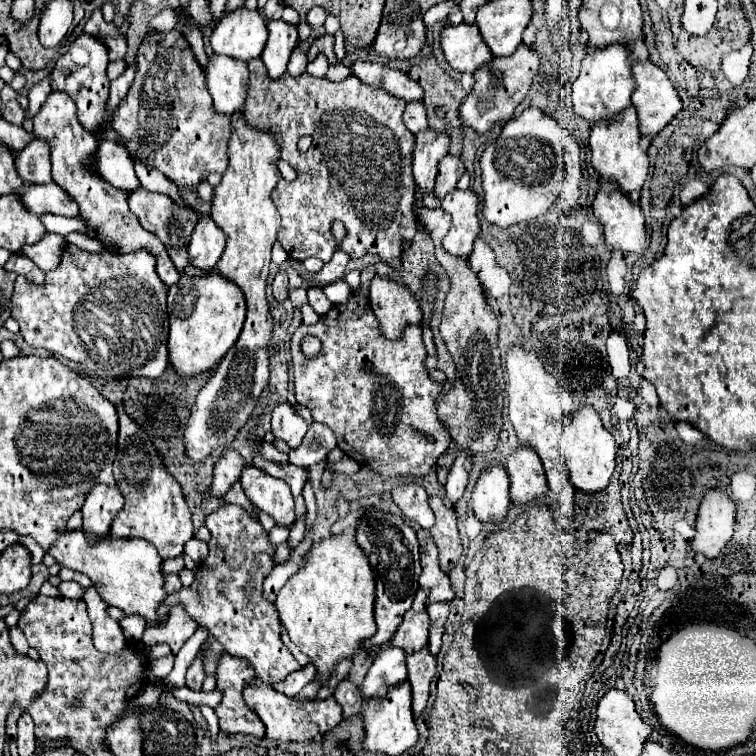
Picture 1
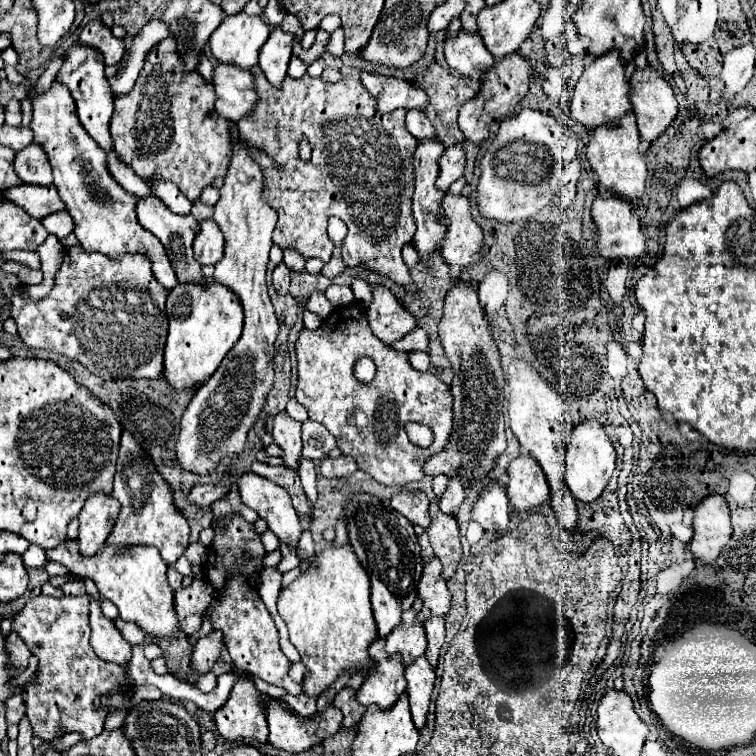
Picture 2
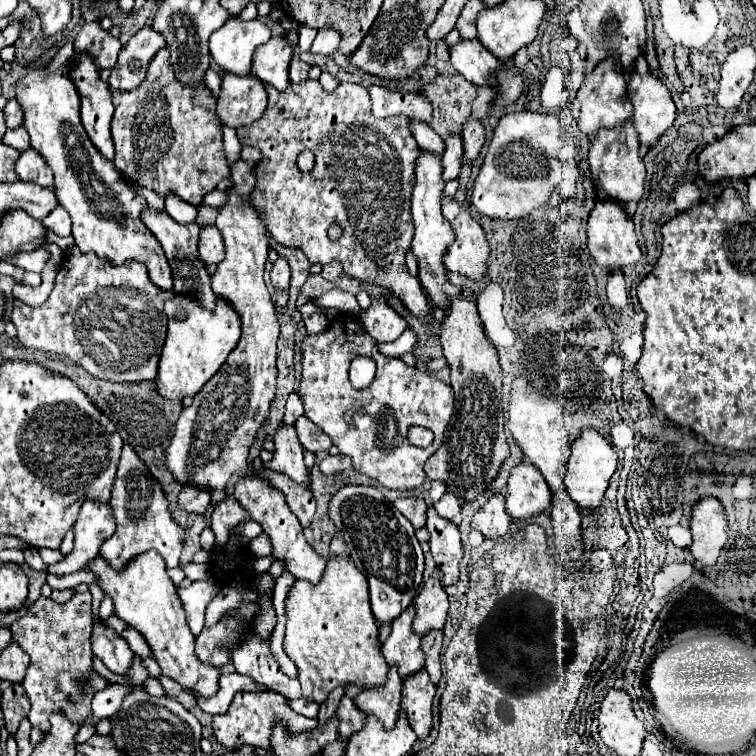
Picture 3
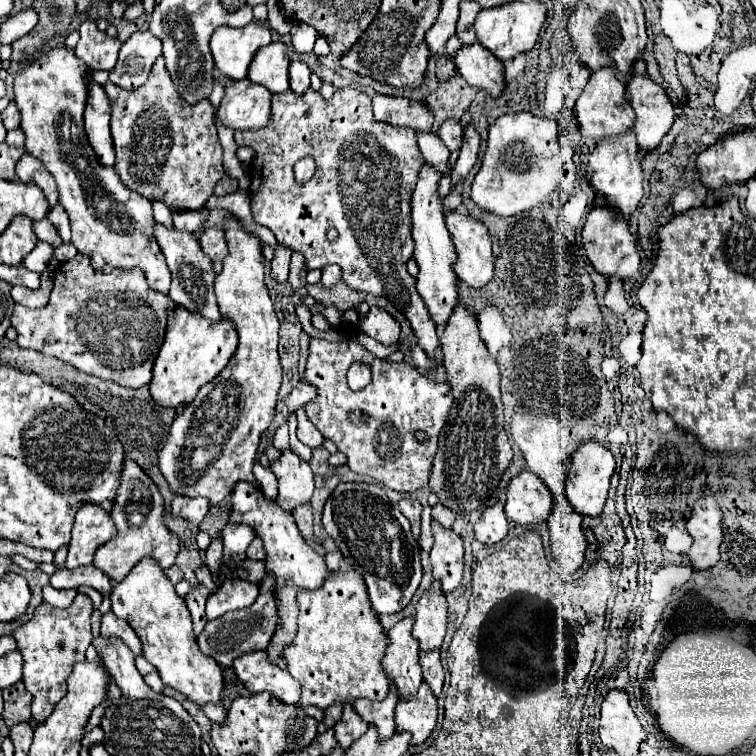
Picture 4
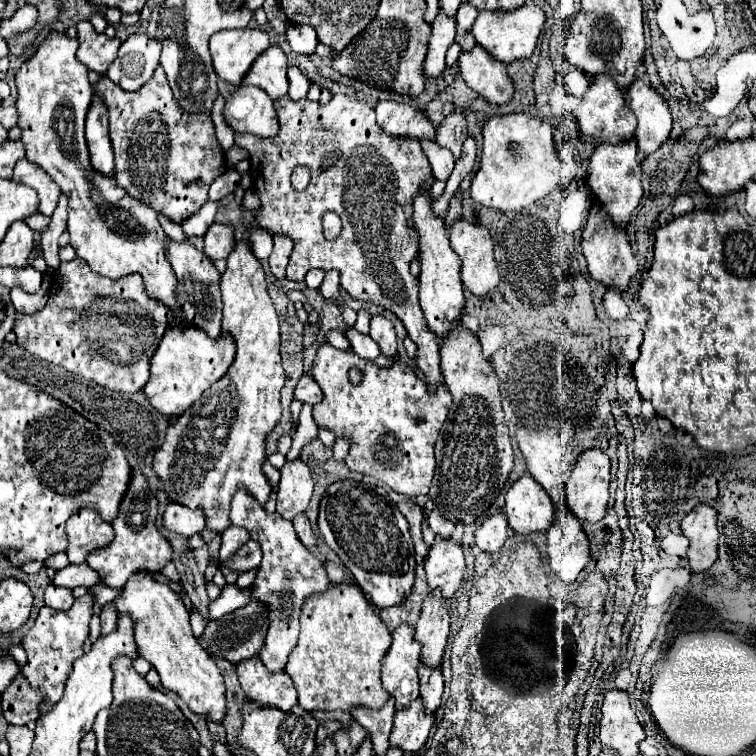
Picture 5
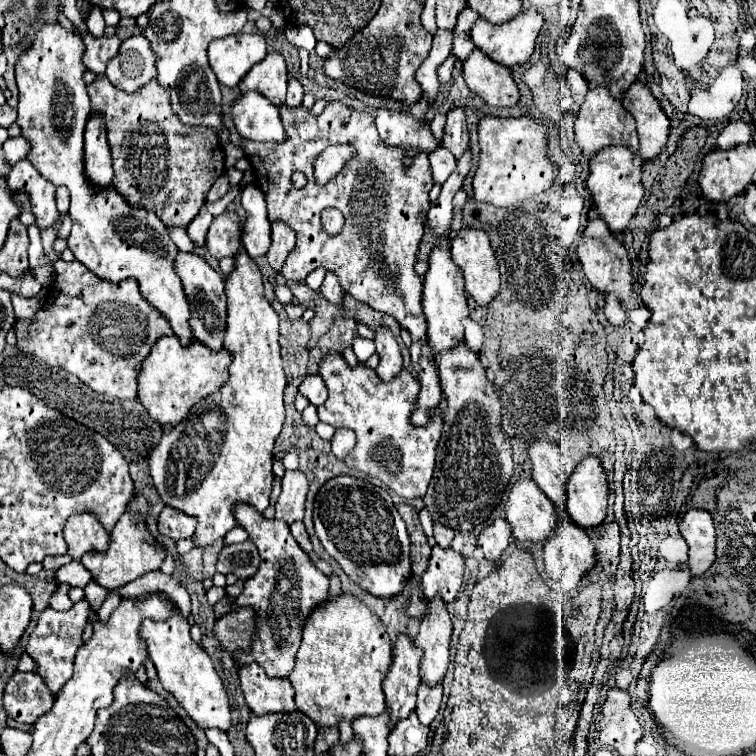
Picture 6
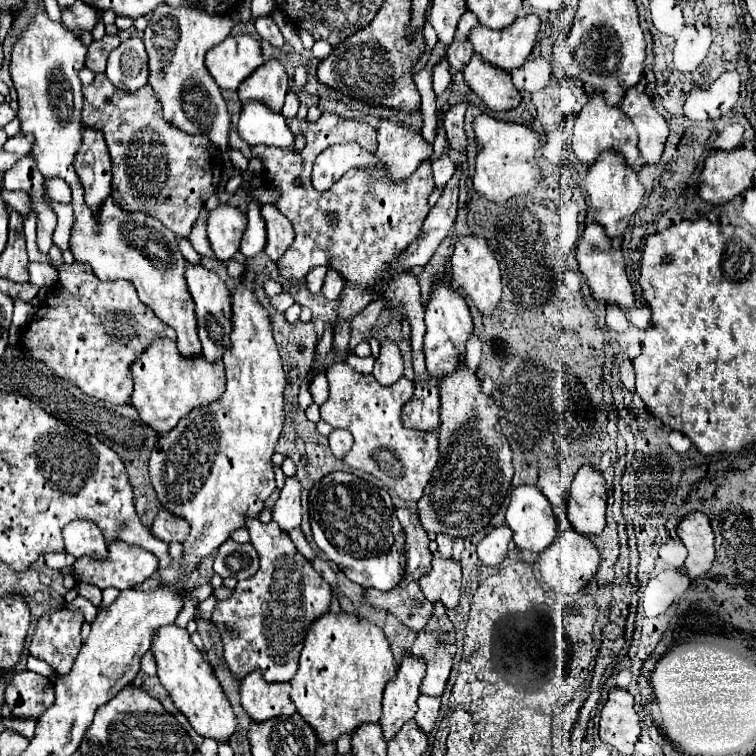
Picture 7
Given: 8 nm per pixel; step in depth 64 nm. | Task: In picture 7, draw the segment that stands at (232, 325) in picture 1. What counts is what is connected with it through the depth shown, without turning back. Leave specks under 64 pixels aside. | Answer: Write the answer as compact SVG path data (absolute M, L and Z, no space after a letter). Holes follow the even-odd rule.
M156 340L146 352L132 364L132 380L134 392L130 396L130 404L140 414L142 422L154 428L158 434L170 432L180 418L190 414L194 408L208 406L216 396L220 398L224 392L226 376L224 364L210 364L204 356L184 358L178 354L174 340Z

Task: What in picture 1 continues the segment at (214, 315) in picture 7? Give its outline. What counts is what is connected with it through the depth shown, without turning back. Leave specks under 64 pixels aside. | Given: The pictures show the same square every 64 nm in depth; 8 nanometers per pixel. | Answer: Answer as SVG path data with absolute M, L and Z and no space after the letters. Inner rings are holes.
M138 188L138 190L130 192L128 202L130 202L130 210L138 216L140 224L142 224L148 232L156 234L164 244L168 244L166 250L168 250L168 254L170 254L170 258L172 258L176 270L178 270L180 274L184 274L184 270L190 266L190 260L188 260L188 244L190 244L192 230L194 230L194 226L196 226L196 222L198 222L198 214L192 212L190 208L176 206L176 204L174 204L168 196L164 196L164 194L152 194L152 192L144 190L144 188Z

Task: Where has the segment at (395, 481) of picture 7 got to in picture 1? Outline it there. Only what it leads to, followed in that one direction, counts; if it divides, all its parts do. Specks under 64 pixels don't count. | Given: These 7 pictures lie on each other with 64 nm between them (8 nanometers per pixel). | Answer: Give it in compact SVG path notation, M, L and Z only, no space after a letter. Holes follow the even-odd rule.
M374 266L362 270L362 290L354 290L352 298L346 304L332 306L328 314L324 314L318 324L306 326L302 324L292 336L292 362L296 374L296 402L306 406L312 412L314 422L326 424L338 438L338 448L354 458L358 464L368 466L382 478L398 478L398 476L424 476L430 472L432 464L444 454L450 446L450 434L438 418L438 400L442 394L442 384L432 380L424 370L426 350L422 344L422 328L408 326L400 340L386 340L380 330L372 308L368 306L368 286L374 278ZM306 336L316 336L322 342L322 348L316 356L306 358L300 344ZM372 362L372 370L366 372L364 364ZM424 434L434 436L434 442L428 442Z

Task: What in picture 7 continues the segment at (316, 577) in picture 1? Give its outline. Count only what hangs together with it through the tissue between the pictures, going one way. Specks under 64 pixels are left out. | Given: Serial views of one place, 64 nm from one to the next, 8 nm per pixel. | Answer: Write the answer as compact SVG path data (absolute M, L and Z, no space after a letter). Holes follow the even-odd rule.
M326 612L308 630L298 672L290 680L290 698L318 740L328 744L336 742L342 734L354 734L362 724L380 720L384 684L392 676L396 676L392 650L378 626L344 612L338 616Z

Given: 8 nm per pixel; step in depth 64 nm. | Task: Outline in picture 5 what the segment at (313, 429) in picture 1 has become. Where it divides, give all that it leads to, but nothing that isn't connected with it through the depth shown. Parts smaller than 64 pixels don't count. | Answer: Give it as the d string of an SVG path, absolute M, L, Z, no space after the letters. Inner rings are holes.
M304 404L302 412L300 412L300 418L298 418L298 430L292 438L292 446L290 446L290 452L286 454L286 458L296 460L300 456L302 446L306 446L316 436L318 436L318 424L312 416L312 404Z

